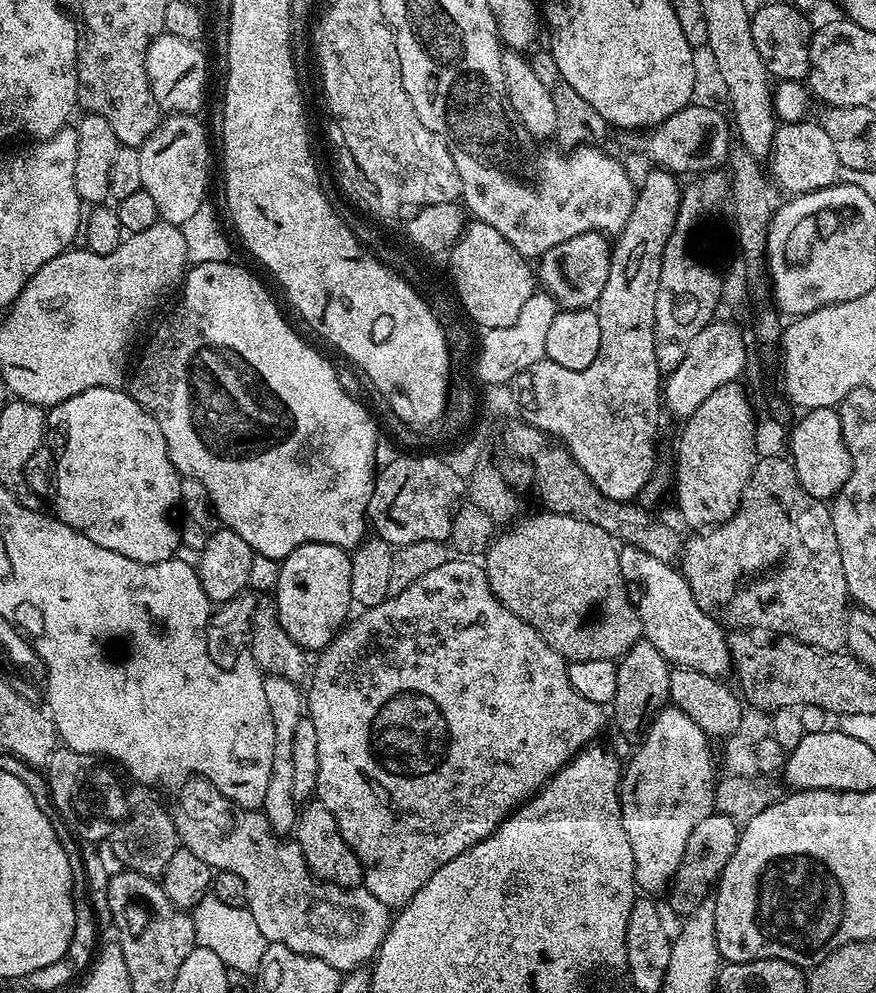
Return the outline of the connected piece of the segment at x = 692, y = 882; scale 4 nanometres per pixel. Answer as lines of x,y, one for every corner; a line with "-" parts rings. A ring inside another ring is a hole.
719,814
702,818
702,822
694,826
690,842
686,842
686,854
682,854
682,862
666,892
668,904
677,912
677,917
683,918
694,914
694,910
698,910
698,906
702,906
709,899
721,874
726,870
726,862
730,862
738,846
741,831
741,825
737,821

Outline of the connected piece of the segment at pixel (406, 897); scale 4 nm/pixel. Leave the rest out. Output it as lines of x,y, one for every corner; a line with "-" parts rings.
450,558
438,566
438,570
432,570
418,582
406,586
406,590
395,593
378,606
363,609
359,614
361,616
356,621
345,623
310,668
312,685
306,688
306,712
318,734
318,774
314,796
319,804
330,810
330,814
334,814
342,838
360,859
364,868
363,887
389,910
399,910
408,905
410,898
414,898
430,878
434,878
439,868
487,839
521,804
531,800
559,768
564,768
589,747
604,728
606,712
601,705
590,702
590,698
582,698
582,694
570,686
569,662
495,596
485,569
475,559

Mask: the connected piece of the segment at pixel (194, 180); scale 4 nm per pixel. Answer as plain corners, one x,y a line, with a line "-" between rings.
172,114
138,151
142,158
142,189
150,194
165,224
183,226
206,203
208,132
196,114

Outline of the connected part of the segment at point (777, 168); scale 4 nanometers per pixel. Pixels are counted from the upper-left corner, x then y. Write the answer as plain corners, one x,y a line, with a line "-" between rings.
805,118
793,124
781,123
773,138
770,155
772,172
788,194
822,190
841,179
840,148
819,122
812,121
811,124
810,121
811,119

